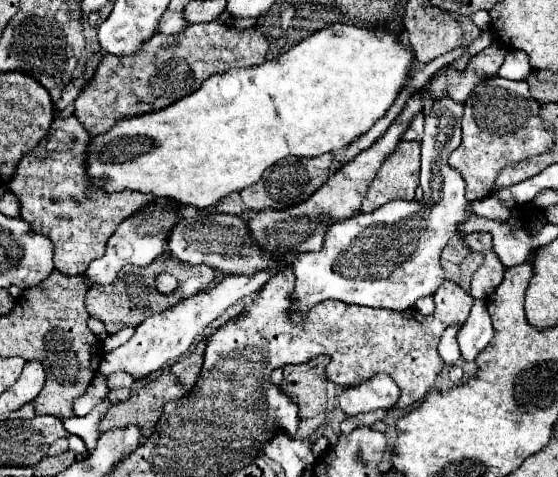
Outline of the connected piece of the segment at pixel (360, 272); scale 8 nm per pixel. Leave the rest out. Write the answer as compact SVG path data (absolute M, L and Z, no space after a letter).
M452 99L434 101L434 109L424 117L424 139L421 145L421 168L419 184L423 189L422 201L392 201L386 207L380 207L372 213L358 213L350 219L338 221L330 227L326 235L324 247L318 253L300 253L292 263L296 275L296 287L290 299L288 317L294 325L300 325L308 319L312 307L316 307L324 299L338 299L344 303L366 305L366 307L384 307L394 311L412 309L416 299L424 295L432 295L444 281L444 269L440 265L440 253L446 247L448 239L458 233L458 225L464 223L474 213L470 211L470 203L464 195L464 179L458 171L450 169L446 159L460 145L460 121L462 121L462 105Z

